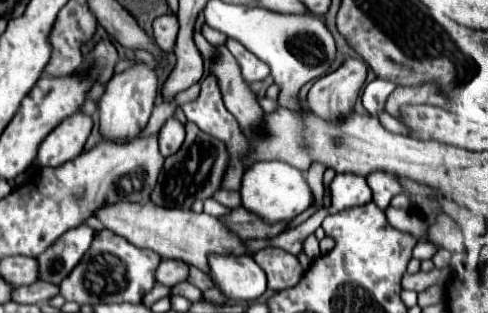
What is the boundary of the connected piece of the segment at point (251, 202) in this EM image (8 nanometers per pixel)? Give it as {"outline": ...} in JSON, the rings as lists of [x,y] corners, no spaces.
{"outline":[[[257,162],[249,166],[243,174],[239,194],[243,208],[257,214],[265,224],[293,220],[311,206],[311,188],[305,182],[303,172],[285,162]]]}

